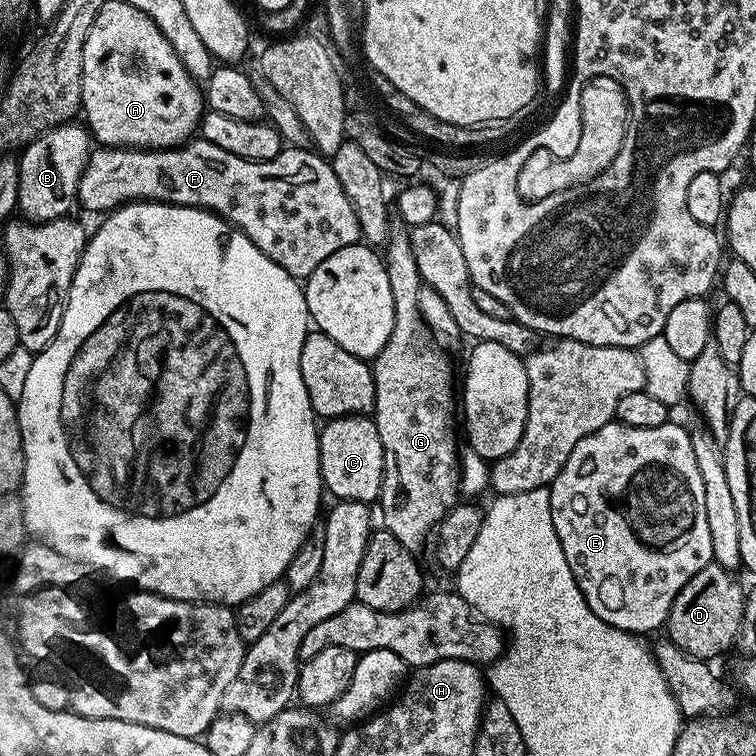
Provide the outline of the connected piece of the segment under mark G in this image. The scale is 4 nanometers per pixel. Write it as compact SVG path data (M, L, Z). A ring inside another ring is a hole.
M389 231L382 256L388 265L390 294L394 294L394 330L371 361L376 391L374 419L384 451L378 516L384 519L386 531L416 554L427 540L429 543L436 525L461 495L461 453L456 452L456 432L452 429L452 403L457 403L458 388L452 385L452 364L445 349L434 339L418 310L422 281L418 266L414 266L408 232Z

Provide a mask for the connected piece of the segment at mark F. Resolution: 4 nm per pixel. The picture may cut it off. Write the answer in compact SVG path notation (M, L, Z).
M193 138L174 148L96 146L89 151L88 161L82 170L82 178L78 182L76 199L79 207L84 207L88 212L100 212L99 214L110 213L121 204L131 204L133 200L157 200L159 204L181 204L191 208L207 208L208 211L216 213L229 224L239 228L246 234L246 238L250 238L250 242L254 242L254 246L258 246L258 250L262 250L262 254L266 254L266 258L278 262L278 266L282 266L282 270L286 270L291 276L297 278L307 278L314 270L318 270L318 266L322 266L322 262L326 262L326 258L330 258L330 254L351 244L359 244L362 240L358 226L358 214L354 214L354 206L350 202L350 198L346 198L346 190L342 190L342 182L338 182L338 174L334 174L331 163L325 157L307 148L285 147L277 156L269 160L247 160L246 158L238 158L238 154L230 154L230 150L222 150L222 146L214 146L214 142L203 138Z

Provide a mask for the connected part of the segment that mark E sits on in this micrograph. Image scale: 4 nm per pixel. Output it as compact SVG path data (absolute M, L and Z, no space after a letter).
M613 422L602 426L602 430L594 430L578 446L574 446L574 454L566 458L566 466L562 466L559 474L552 479L548 488L550 494L550 518L554 522L554 530L558 534L558 542L562 542L562 554L566 554L566 562L570 562L570 570L594 614L615 628L621 628L633 634L645 634L655 628L665 627L670 606L674 598L708 564L713 563L710 546L710 529L706 523L706 505L702 491L702 474L698 474L698 462L694 462L694 446L690 446L691 431L680 424L669 422L662 426L650 426L650 430L638 430L638 426L626 426Z

